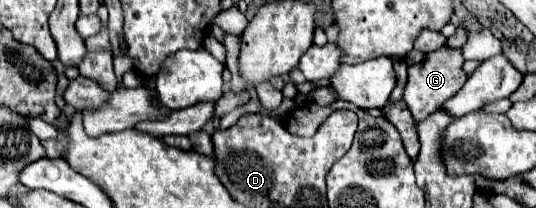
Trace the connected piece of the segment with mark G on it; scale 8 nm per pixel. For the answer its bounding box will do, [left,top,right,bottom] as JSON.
[404,46,468,120]

